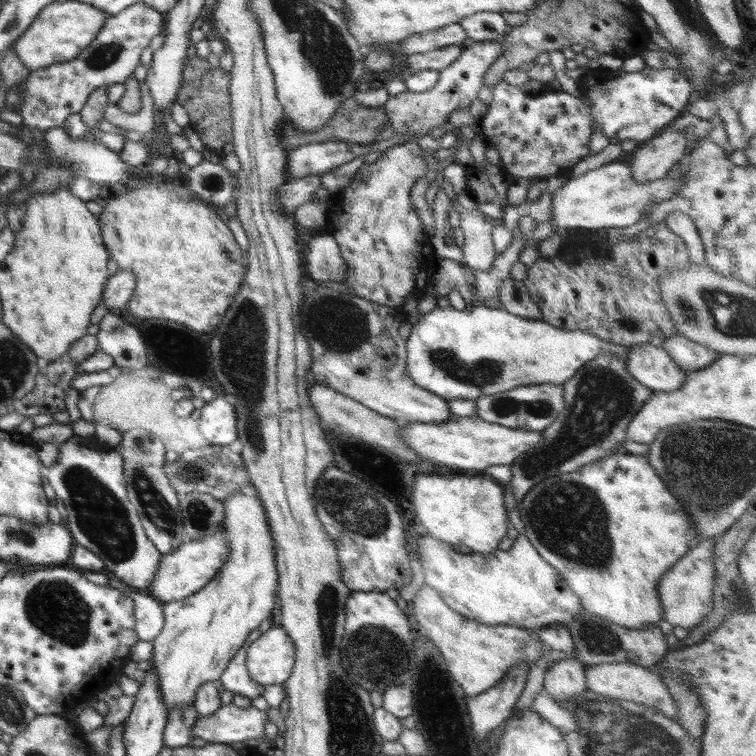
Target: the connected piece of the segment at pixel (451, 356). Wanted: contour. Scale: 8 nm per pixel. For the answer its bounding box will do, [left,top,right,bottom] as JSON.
[406,304,628,399]

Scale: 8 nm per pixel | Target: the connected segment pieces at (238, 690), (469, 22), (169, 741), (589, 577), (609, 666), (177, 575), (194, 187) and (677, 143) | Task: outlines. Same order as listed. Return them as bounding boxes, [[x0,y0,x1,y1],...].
[[218,629,262,699],[459,12,510,43],[163,705,198,748],[519,449,696,630],[585,661,678,722],[146,524,229,604],[186,159,236,207],[630,112,713,184]]

